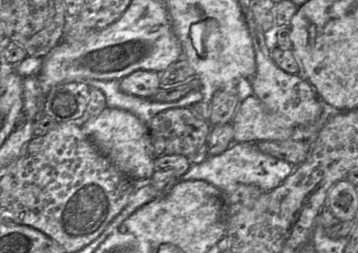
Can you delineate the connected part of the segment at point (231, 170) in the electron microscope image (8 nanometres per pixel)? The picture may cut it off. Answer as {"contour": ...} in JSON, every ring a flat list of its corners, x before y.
{"contour":[[255,142,233,143,221,154,209,156,203,162,191,165,177,182,203,180,217,187,223,194,233,192,241,184,256,185,267,192,281,185,294,168,285,160,261,152]]}

